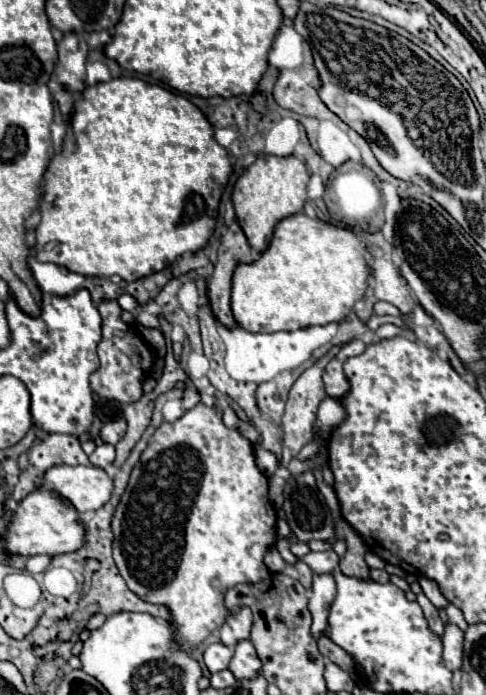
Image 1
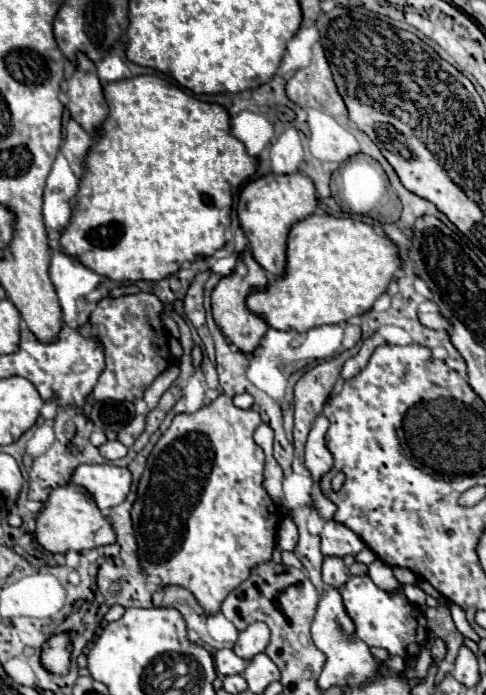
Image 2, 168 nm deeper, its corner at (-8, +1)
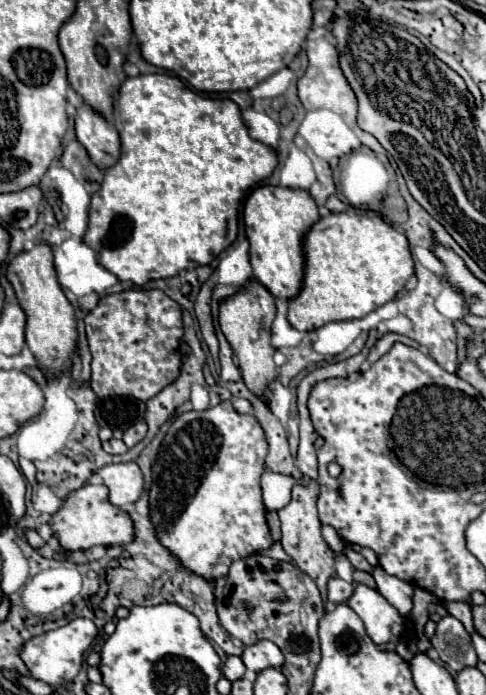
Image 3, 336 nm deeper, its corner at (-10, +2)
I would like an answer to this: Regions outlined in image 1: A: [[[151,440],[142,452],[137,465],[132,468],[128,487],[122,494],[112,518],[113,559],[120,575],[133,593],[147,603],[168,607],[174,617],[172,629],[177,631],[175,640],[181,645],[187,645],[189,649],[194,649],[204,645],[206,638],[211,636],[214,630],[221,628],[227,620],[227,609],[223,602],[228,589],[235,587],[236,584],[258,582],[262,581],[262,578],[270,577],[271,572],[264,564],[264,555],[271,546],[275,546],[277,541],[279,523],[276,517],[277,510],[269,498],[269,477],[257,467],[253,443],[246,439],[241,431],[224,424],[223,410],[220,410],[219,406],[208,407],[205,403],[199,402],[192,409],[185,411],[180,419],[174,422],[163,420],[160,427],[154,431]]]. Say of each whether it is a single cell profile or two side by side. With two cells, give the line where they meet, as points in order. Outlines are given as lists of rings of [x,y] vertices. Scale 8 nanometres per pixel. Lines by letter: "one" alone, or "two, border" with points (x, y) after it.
A: one

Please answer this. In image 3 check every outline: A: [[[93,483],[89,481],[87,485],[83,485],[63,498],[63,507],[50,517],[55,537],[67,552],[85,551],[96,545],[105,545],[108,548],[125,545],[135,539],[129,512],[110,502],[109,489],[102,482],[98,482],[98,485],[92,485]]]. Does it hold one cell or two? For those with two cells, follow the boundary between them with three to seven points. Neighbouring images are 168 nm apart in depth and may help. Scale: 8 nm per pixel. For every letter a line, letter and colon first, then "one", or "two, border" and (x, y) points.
A: one

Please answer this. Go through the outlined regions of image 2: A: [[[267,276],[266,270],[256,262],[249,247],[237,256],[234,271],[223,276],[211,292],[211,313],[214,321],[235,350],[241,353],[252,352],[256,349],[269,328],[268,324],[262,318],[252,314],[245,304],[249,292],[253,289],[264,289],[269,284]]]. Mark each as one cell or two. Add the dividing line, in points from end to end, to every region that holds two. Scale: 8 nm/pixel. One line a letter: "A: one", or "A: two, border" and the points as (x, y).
A: one

